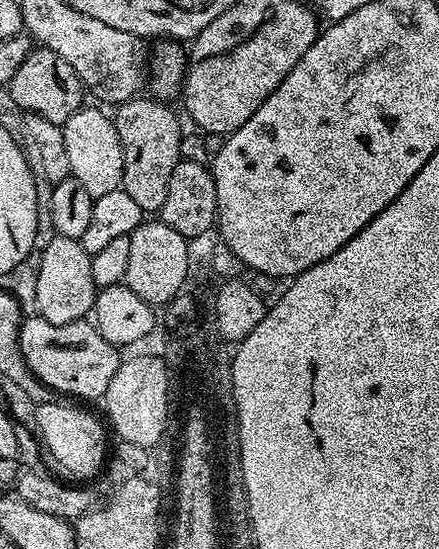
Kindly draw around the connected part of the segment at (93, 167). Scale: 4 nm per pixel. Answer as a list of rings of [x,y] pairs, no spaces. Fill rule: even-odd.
[[[91,104],[85,105],[62,127],[66,140],[66,157],[70,159],[70,175],[83,184],[90,196],[106,196],[106,192],[114,192],[122,187],[122,140],[118,140],[116,123]]]

